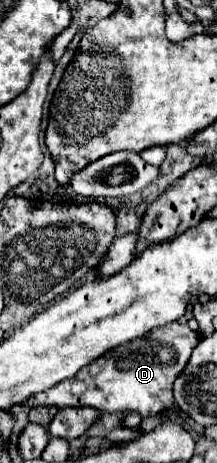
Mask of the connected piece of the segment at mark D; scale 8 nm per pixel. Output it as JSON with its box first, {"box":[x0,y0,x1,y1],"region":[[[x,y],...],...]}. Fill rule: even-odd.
{"box":[20,323,200,417],"region":[[[172,323],[152,333],[130,341],[128,345],[118,345],[116,349],[104,353],[76,373],[76,377],[68,381],[60,381],[52,389],[44,393],[36,393],[36,397],[28,397],[28,401],[20,403],[26,409],[34,407],[94,407],[98,411],[116,413],[116,411],[138,411],[142,417],[156,415],[174,403],[172,383],[186,367],[192,349],[200,341],[200,333],[192,331],[188,325]]]}

